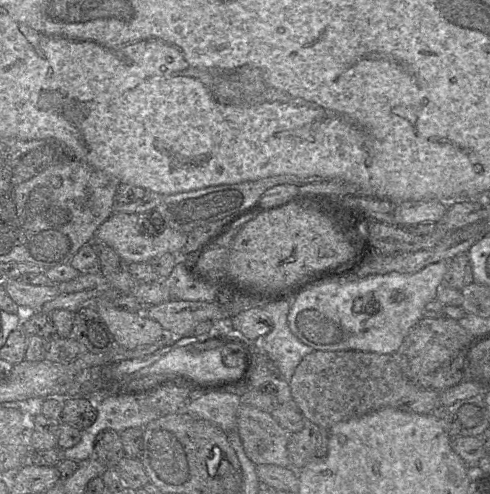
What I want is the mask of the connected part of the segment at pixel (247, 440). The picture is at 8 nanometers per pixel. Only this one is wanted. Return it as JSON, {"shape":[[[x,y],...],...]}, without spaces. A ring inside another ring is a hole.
{"shape":[[[241,404],[237,411],[236,432],[245,454],[256,466],[290,466],[287,444],[291,433],[281,427],[271,413]]]}

